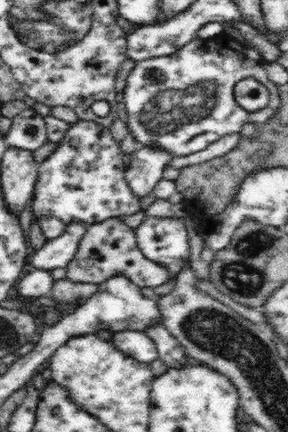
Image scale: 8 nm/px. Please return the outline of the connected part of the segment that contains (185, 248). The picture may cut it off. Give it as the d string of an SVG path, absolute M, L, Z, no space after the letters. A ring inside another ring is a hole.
M146 216L134 234L143 256L165 267L175 279L190 257L189 231L183 219Z

